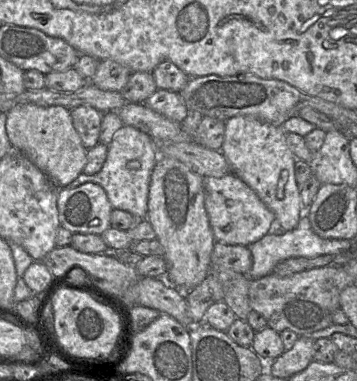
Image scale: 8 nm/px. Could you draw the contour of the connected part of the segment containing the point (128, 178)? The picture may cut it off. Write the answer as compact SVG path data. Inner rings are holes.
M123 125L108 145L106 161L101 170L94 175L82 172L64 188L73 189L86 182L98 184L106 192L113 209L127 211L137 219L146 219L150 177L159 155L158 144L148 134L133 126Z

